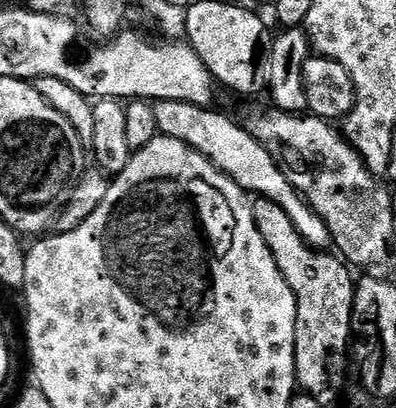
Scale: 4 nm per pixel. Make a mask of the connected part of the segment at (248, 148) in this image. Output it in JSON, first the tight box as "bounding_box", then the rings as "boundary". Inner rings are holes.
{"bounding_box":[155,102,332,248],"boundary":[[[161,102],[155,106],[155,115],[159,125],[160,135],[181,140],[187,146],[211,159],[217,169],[234,180],[235,183],[247,191],[248,195],[268,198],[282,208],[291,217],[300,236],[306,240],[307,245],[316,248],[327,248],[332,245],[331,233],[321,215],[316,214],[303,200],[302,194],[294,190],[289,180],[277,168],[273,156],[243,130],[238,121],[218,114],[215,108],[194,106],[188,102]]]}

